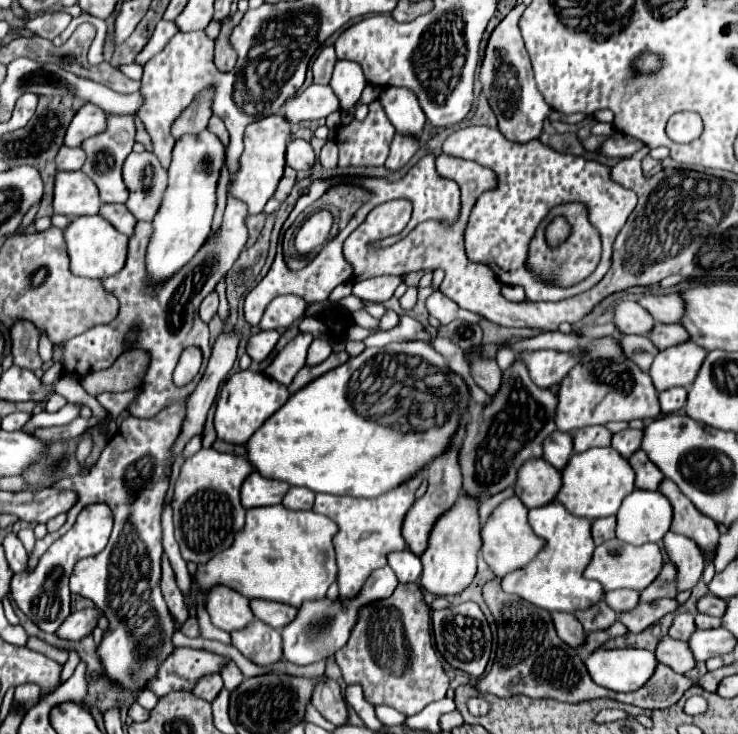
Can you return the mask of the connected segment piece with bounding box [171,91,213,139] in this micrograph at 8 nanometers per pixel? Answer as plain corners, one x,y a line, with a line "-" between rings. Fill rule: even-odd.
203,91
203,95
199,95
199,99
195,99
195,103
173,123
171,135
175,139
181,139
183,135
197,135
207,127
211,115
211,91

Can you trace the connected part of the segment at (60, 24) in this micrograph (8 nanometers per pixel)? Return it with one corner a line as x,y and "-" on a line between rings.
45,11
45,13
33,15
27,21
27,29
31,29
39,37
55,39
71,23
71,19
73,17
67,11

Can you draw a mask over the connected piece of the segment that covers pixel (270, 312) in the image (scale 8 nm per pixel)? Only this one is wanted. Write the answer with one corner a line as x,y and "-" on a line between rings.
295,295
275,297
275,301
265,309
259,329
287,329
293,325
293,321
299,321
305,315
305,309
307,303

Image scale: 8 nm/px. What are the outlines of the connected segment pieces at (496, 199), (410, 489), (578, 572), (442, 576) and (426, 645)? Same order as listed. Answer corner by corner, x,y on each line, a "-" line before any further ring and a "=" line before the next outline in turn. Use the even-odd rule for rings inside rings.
471,125
451,133
443,143
443,153
475,161
497,175
497,187
477,199
465,229
465,249
471,261
491,267
501,283
523,285
529,301
561,301
595,287
605,277
611,267
613,241
637,205
637,195
611,179
611,167
583,156
557,153
539,139
531,143
507,141
497,129
485,125
-
565,203
583,203
587,207
589,223
601,235
603,253
597,269
587,279
571,287
557,287
535,277
527,267
527,255
539,223
553,207
=
415,475
411,483
403,483
403,487
395,487
395,491
387,495
379,495
377,499
359,499
359,497
335,497
319,493
315,499
313,511
319,515
327,515
335,519
339,525
339,533
333,537
333,545
337,551
337,567
339,567
339,597
353,599
361,593
369,575
387,565
387,555
391,551
407,549
407,543
401,535
403,519
411,505
415,503
415,491
421,485
423,475
=
549,503
547,507
531,509
529,511
529,525
533,531
547,541
547,547
533,559
529,565
525,565
519,571
513,571
511,575
505,575
501,581
503,591
515,593
529,603
543,607
547,611
563,611
563,613
575,613
585,611
601,601
605,595
605,589
597,581
589,581
583,577
583,571
587,563
593,557
593,537
591,537
591,521
583,517
575,517
567,513
567,509
561,503
=
461,493
461,499
455,503
455,507
451,507
451,511
447,511
445,515
441,515
437,527
433,527
429,547
421,555
423,589
427,589
437,597
459,595
463,589
471,585
475,577
475,571
477,571
475,561
477,561
479,549
481,549
481,535
479,535
477,507
475,503
467,503
467,499
463,499
463,493
=
417,583
397,585
391,597
363,605
359,609
357,623
351,631
349,641
345,643
345,647
341,647
335,653
335,659
337,659
337,665
341,667
345,683
361,685
365,691
365,699
371,705
389,705
403,715
415,715
429,703
443,699
449,689
449,677
443,671
438,652
432,641
429,621
431,621
429,607

